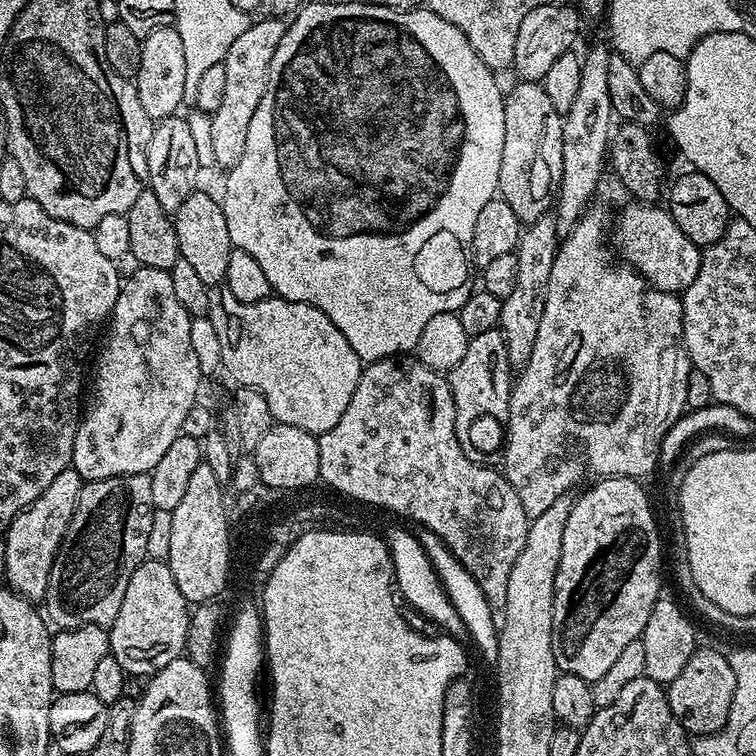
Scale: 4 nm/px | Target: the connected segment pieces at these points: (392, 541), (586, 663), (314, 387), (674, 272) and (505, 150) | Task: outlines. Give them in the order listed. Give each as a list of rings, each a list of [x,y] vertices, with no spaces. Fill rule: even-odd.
[[[389,527],[386,532],[386,543],[392,559],[394,584],[399,595],[401,597],[404,595],[408,599],[408,604],[414,611],[421,612],[428,620],[433,620],[440,627],[437,629],[441,633],[454,637],[462,645],[467,645],[470,639],[466,625],[459,617],[458,611],[451,605],[451,600],[443,589],[438,574],[434,572],[434,567],[431,566],[415,531],[407,532],[404,528]]]
[[[606,476],[595,481],[589,492],[575,497],[566,530],[562,534],[562,554],[554,594],[554,658],[560,672],[569,672],[586,681],[602,678],[625,646],[640,639],[660,592],[660,544],[662,533],[657,513],[652,512],[648,492],[639,479]]]
[[[226,286],[209,287],[208,293],[210,294],[210,306],[207,318],[214,324],[214,329],[218,332],[223,371],[228,371],[237,380],[235,383],[239,387],[258,390],[258,394],[262,394],[262,398],[266,398],[266,403],[270,406],[270,414],[277,424],[298,426],[298,430],[306,430],[313,434],[319,434],[338,426],[338,418],[342,418],[342,414],[346,414],[346,406],[350,406],[350,398],[354,398],[354,390],[358,386],[362,371],[362,361],[358,358],[358,354],[354,354],[350,342],[346,342],[342,330],[338,330],[338,326],[334,326],[334,322],[330,322],[330,318],[326,318],[326,314],[322,314],[322,310],[302,302],[282,300],[275,294],[262,302],[238,302],[238,298],[234,298],[234,294],[230,294],[230,290]]]
[[[628,203],[614,220],[614,244],[618,252],[620,247],[623,263],[635,268],[658,290],[682,294],[690,282],[698,278],[701,245],[690,242],[690,238],[678,230],[678,222],[674,222],[667,207],[658,208],[655,203]]]
[[[520,82],[517,88],[504,97],[506,114],[506,138],[502,142],[502,166],[500,167],[499,199],[504,200],[518,214],[521,225],[533,224],[538,218],[549,215],[562,178],[562,132],[564,117],[554,110],[543,83]]]

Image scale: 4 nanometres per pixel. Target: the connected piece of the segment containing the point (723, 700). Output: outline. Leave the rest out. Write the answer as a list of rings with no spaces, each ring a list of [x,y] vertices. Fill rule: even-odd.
[[[697,647],[695,654],[686,662],[682,674],[674,678],[674,682],[666,685],[670,710],[684,731],[696,738],[713,736],[722,726],[726,726],[726,718],[730,714],[730,702],[734,702],[734,670],[730,666],[725,653],[715,652],[712,648]]]

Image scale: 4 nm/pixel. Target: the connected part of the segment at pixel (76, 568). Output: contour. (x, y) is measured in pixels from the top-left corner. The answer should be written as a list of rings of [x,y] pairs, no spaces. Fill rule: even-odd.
[[[149,473],[115,476],[85,483],[76,503],[74,518],[64,536],[64,543],[54,558],[54,566],[50,570],[50,582],[42,601],[47,619],[57,629],[77,628],[87,624],[110,626],[114,622],[118,606],[122,606],[122,594],[126,594],[126,586],[130,586],[130,574],[134,574],[134,570],[148,555],[146,542],[150,535],[152,513],[156,509],[152,493],[152,477]]]

